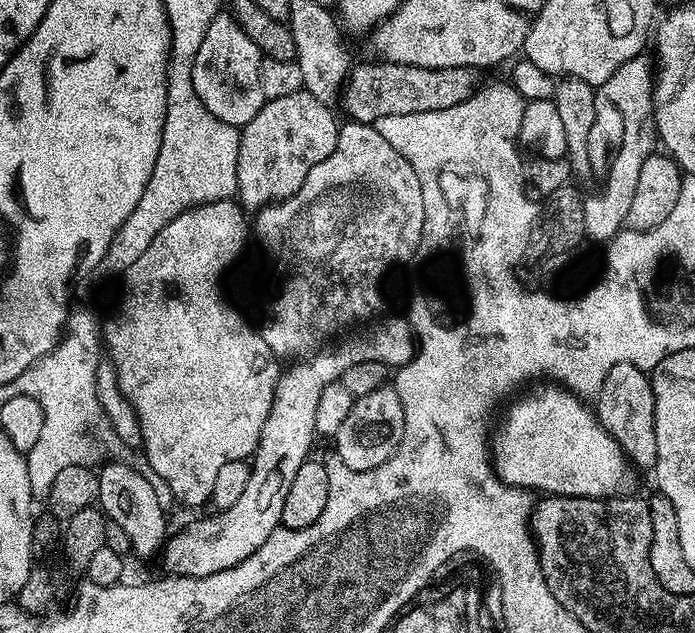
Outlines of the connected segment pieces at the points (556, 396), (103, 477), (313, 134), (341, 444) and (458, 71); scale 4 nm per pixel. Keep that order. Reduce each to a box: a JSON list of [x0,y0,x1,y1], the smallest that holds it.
[[490,386,630,498],[99,462,166,556],[236,90,341,210],[334,386,403,470],[342,64,477,125]]

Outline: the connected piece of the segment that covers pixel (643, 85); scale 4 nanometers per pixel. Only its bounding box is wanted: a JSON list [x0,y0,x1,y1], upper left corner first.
[584,54,658,242]

